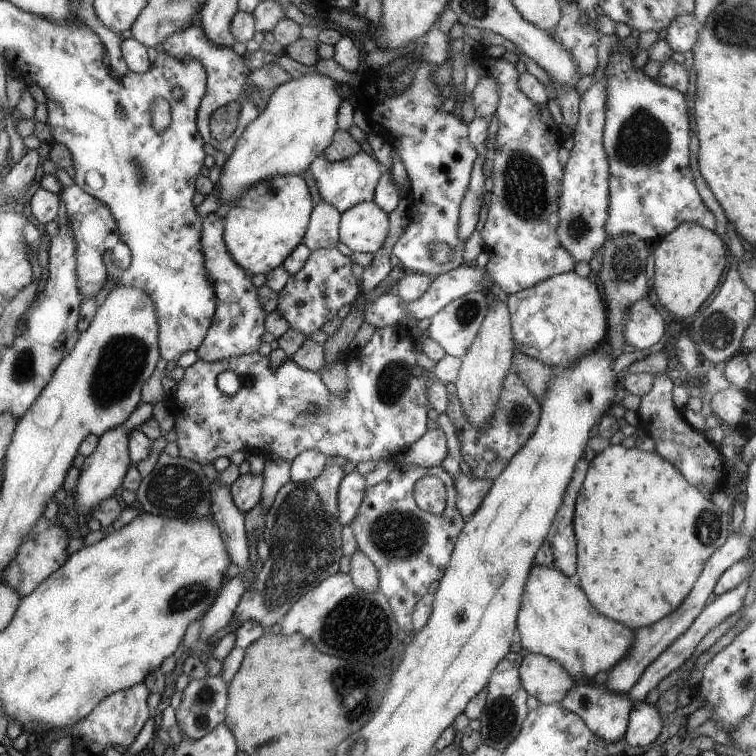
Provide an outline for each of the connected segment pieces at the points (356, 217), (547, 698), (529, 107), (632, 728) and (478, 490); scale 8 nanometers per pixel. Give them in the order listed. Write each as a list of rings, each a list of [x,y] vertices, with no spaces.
[[[372,201],[354,205],[340,214],[338,242],[353,253],[375,253],[387,234],[388,214]]]
[[[536,653],[522,658],[519,678],[525,693],[545,705],[559,703],[577,682],[555,660]]]
[[[483,53],[475,59],[479,80],[491,78],[497,86],[498,100],[492,116],[497,120],[497,132],[490,138],[495,139],[493,146],[493,164],[491,166],[491,196],[489,196],[489,208],[487,208],[487,220],[481,228],[483,239],[483,251],[488,260],[483,268],[496,293],[507,297],[512,293],[527,289],[545,281],[547,278],[573,271],[573,260],[567,251],[559,245],[555,235],[555,226],[558,226],[557,194],[561,190],[561,166],[557,162],[557,152],[561,144],[559,128],[555,126],[551,112],[547,104],[536,104],[520,90],[517,83],[517,70],[513,64],[509,64],[503,58],[489,58]]]
[[[644,701],[632,704],[632,711],[628,715],[628,727],[623,736],[625,744],[643,748],[655,741],[663,725],[663,720],[651,706]]]
[[[460,473],[453,482],[456,483],[456,510],[467,520],[484,501],[488,491],[492,487],[494,479],[467,478]]]

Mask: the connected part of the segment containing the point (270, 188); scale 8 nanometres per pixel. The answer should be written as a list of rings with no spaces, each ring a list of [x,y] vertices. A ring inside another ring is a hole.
[[[275,174],[250,185],[222,214],[222,242],[233,260],[249,276],[269,273],[288,258],[301,242],[309,214],[311,198],[301,176]]]

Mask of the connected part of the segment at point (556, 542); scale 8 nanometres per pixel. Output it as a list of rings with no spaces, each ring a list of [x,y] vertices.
[[[581,458],[580,461],[577,462],[576,470],[569,482],[568,489],[565,490],[564,501],[560,509],[557,510],[557,516],[555,516],[557,522],[555,522],[554,518],[552,522],[553,530],[549,530],[549,536],[544,539],[550,547],[552,558],[554,559],[552,566],[562,574],[565,574],[565,577],[572,577],[576,573],[576,538],[572,528],[572,518],[575,516],[576,497],[580,492],[580,487],[583,483],[587,468],[588,463],[585,461],[585,458]]]

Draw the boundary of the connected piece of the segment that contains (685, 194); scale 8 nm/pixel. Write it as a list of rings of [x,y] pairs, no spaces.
[[[619,46],[614,47],[607,62],[605,76],[607,80],[606,106],[604,111],[603,146],[608,156],[609,182],[608,222],[606,233],[609,237],[627,232],[635,234],[643,241],[650,240],[657,244],[682,223],[690,221],[709,231],[715,231],[715,218],[703,206],[691,172],[687,168],[687,144],[689,144],[689,110],[683,94],[668,88],[653,79],[646,78],[642,70],[631,66],[631,52],[625,52]]]

